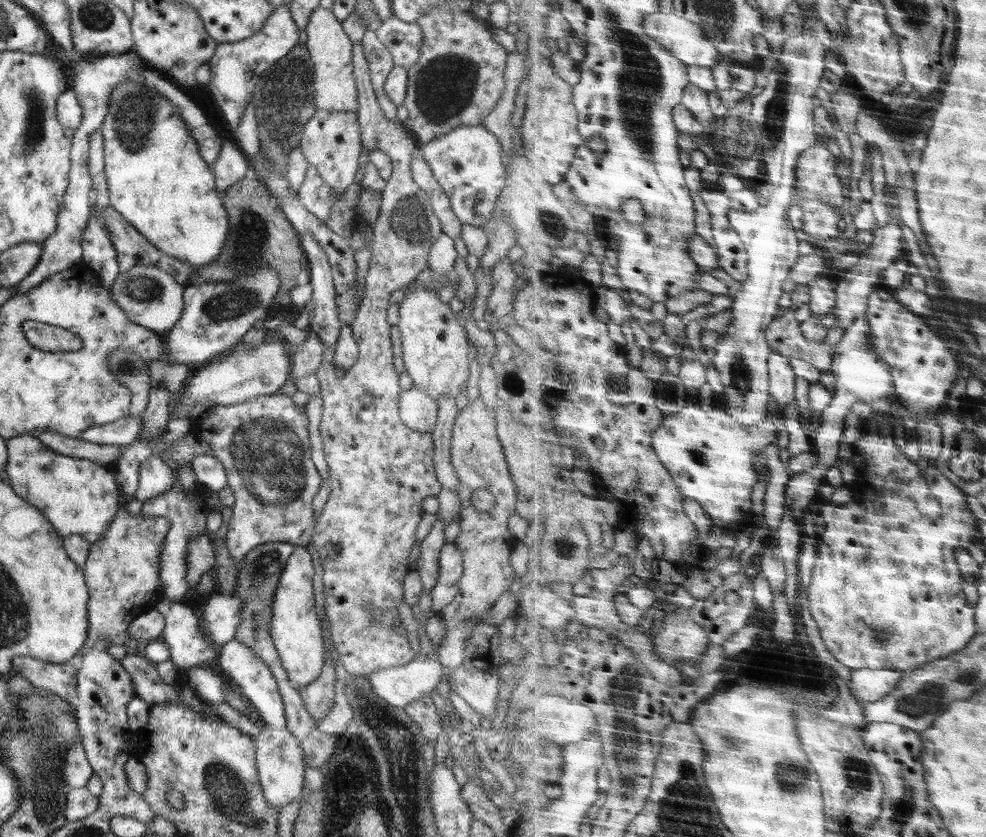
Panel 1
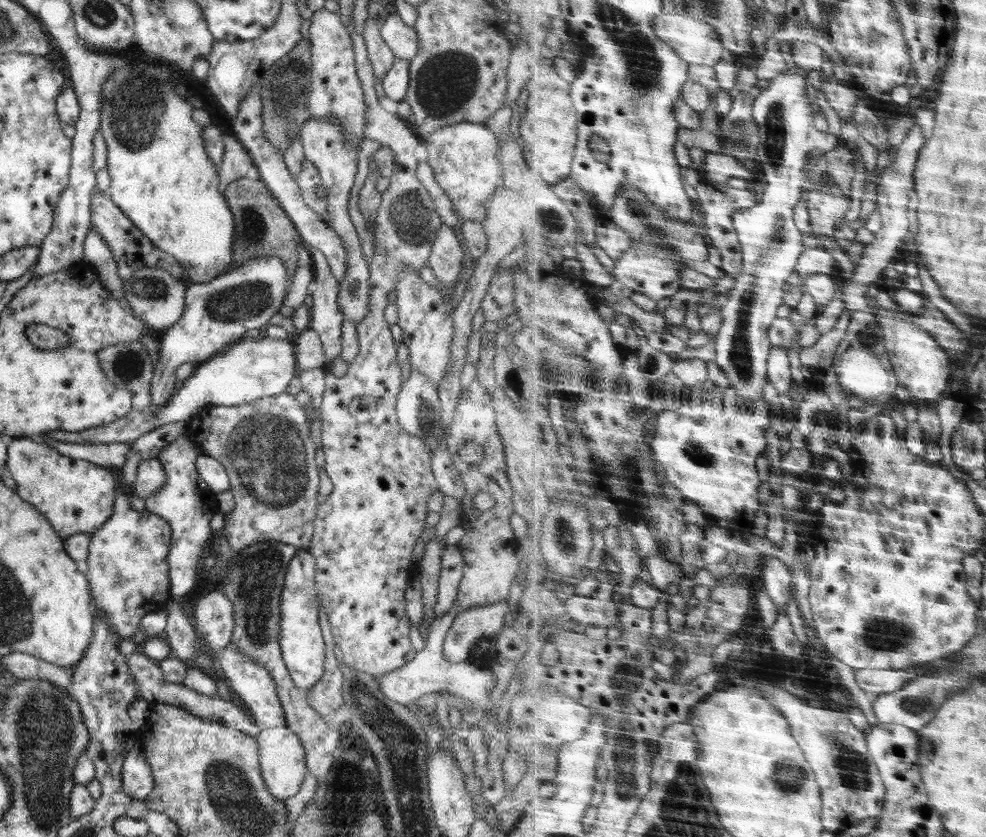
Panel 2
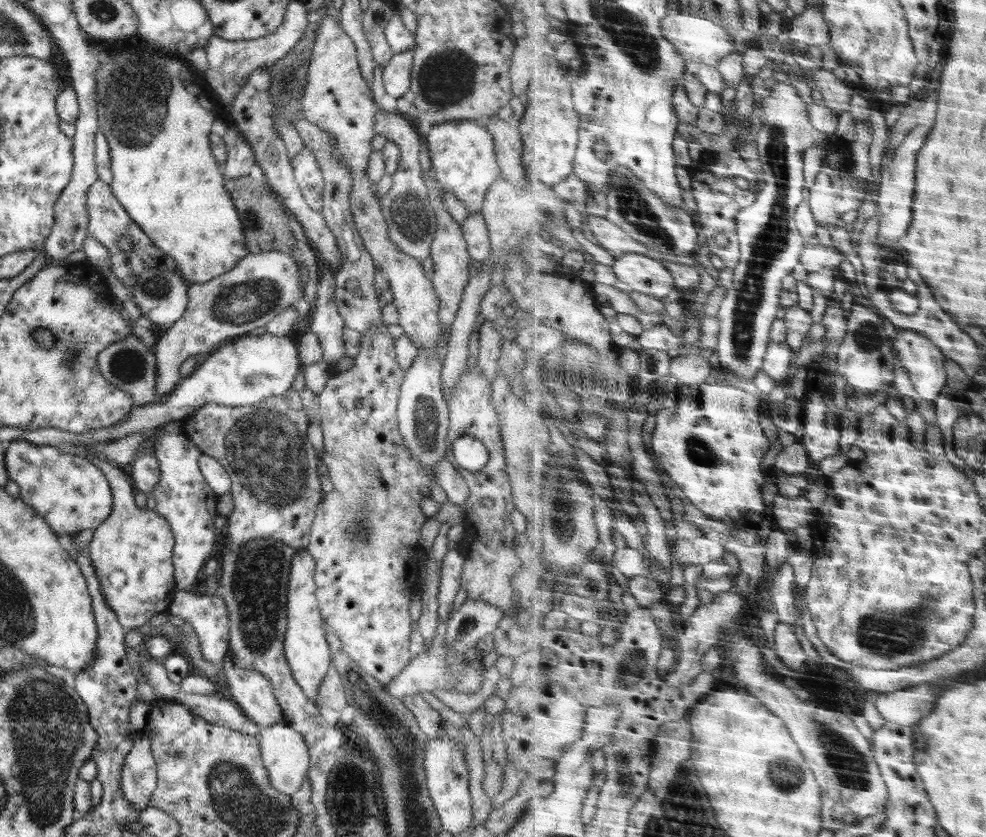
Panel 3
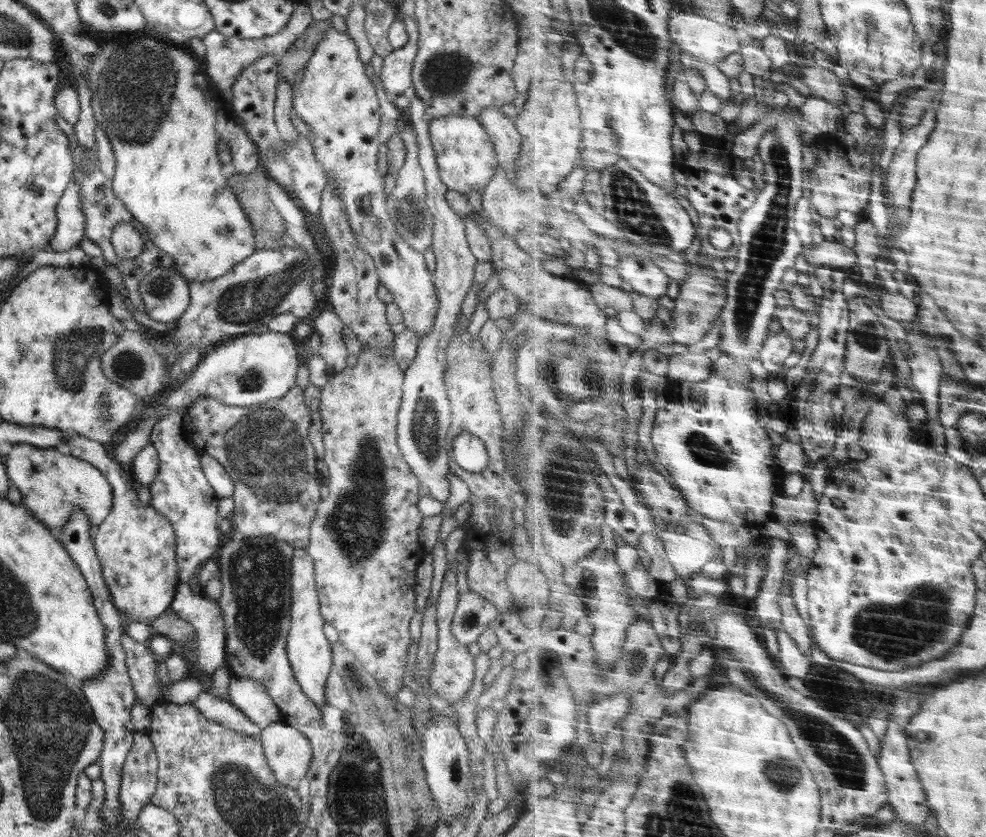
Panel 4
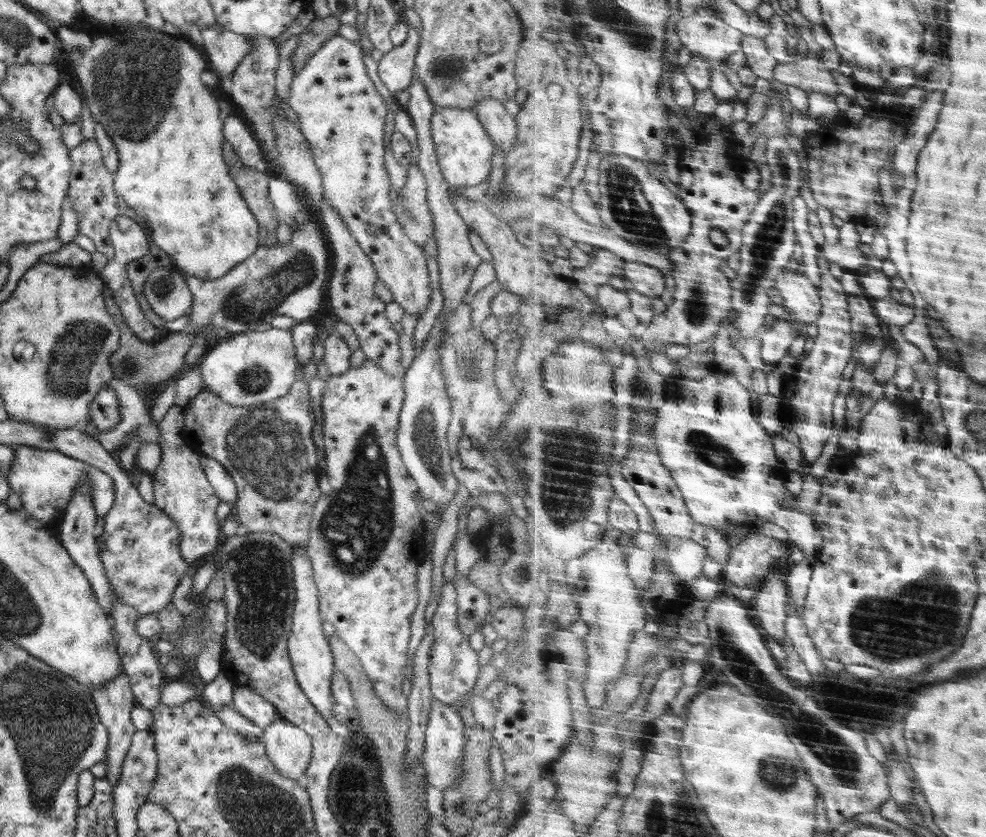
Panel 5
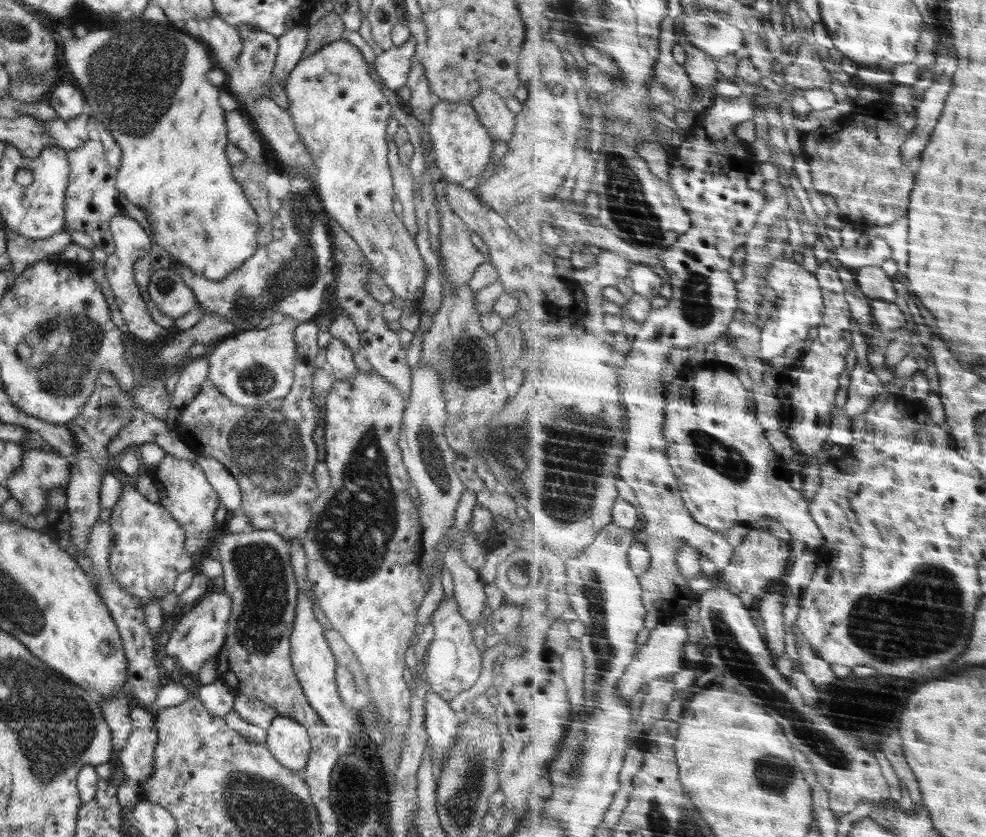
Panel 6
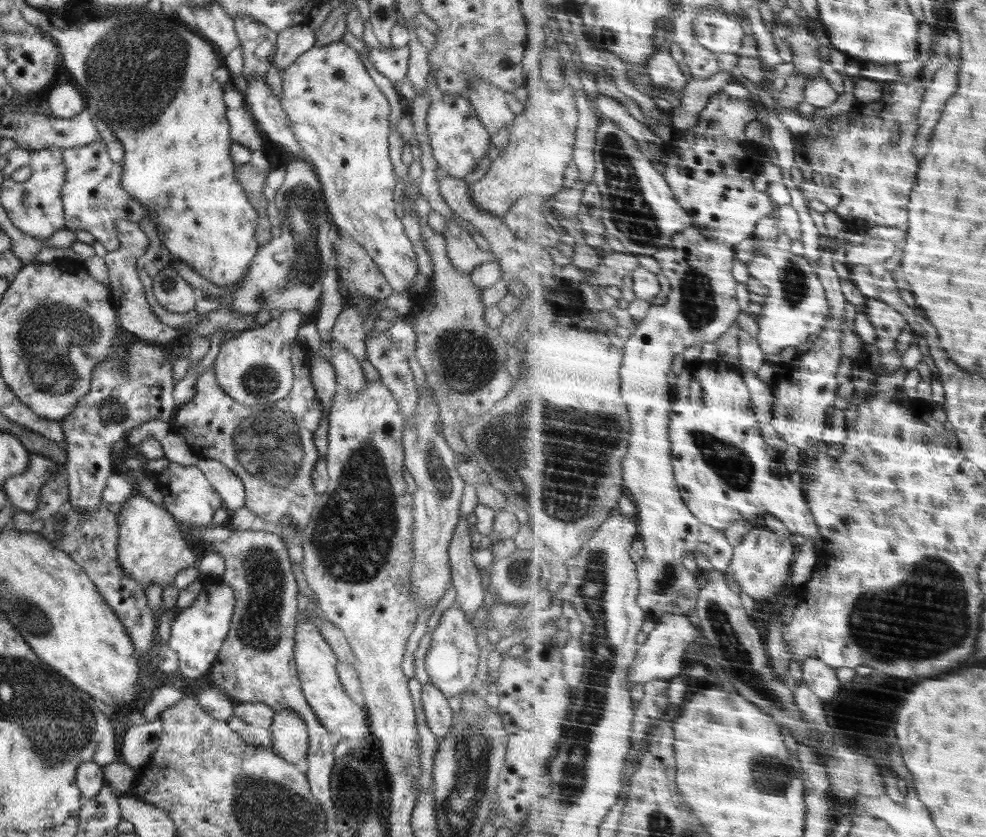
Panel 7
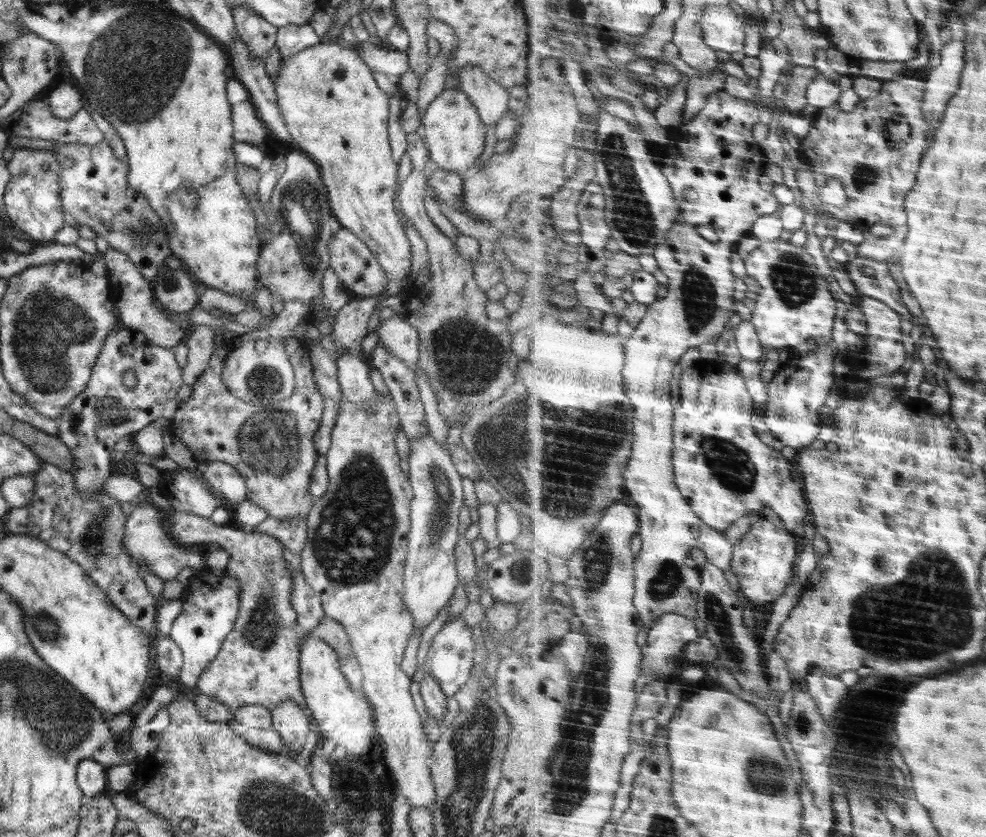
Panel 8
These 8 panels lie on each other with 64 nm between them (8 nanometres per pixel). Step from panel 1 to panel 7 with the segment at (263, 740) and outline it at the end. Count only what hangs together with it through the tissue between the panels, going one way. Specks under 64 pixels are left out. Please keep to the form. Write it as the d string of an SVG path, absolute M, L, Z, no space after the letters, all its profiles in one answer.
M294 710L275 712L272 733L272 750L284 760L297 764L307 757L308 733L304 720Z

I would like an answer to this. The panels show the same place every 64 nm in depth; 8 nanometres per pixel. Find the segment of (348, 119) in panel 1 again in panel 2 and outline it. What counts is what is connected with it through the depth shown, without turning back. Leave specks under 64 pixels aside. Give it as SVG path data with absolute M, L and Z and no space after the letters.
M327 118L306 120L300 128L298 140L303 145L304 157L308 158L319 171L325 188L326 202L328 202L325 219L330 228L336 232L344 251L348 254L346 257L348 269L346 269L346 275L340 279L337 300L343 315L350 318L356 327L358 322L362 322L368 316L368 308L370 308L370 281L368 280L370 263L362 253L356 228L348 214L348 200L350 200L352 186L356 182L357 153L345 142L339 125L328 121Z

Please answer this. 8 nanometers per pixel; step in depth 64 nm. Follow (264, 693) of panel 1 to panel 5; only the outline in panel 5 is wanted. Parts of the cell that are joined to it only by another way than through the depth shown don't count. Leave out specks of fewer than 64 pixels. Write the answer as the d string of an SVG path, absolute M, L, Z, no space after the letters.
M248 686L234 687L231 706L233 710L261 729L266 729L272 722L281 719L272 704Z

